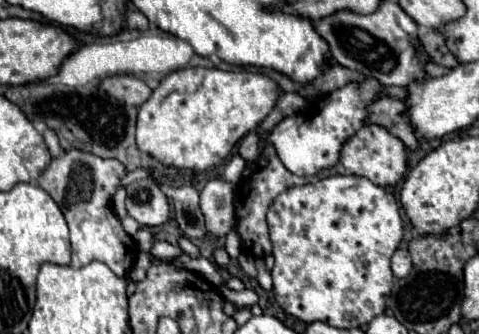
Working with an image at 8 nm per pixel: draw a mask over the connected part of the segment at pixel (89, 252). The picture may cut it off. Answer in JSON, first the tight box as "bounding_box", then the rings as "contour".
{"bounding_box":[39,149,137,277],"contour":[[[71,149],[53,159],[41,173],[39,187],[45,189],[63,211],[69,233],[73,261],[71,267],[85,267],[91,261],[105,263],[117,277],[125,277],[135,263],[137,245],[123,231],[119,219],[111,213],[111,195],[117,189],[119,179],[125,175],[125,167],[115,159],[99,159],[91,153]]]}

